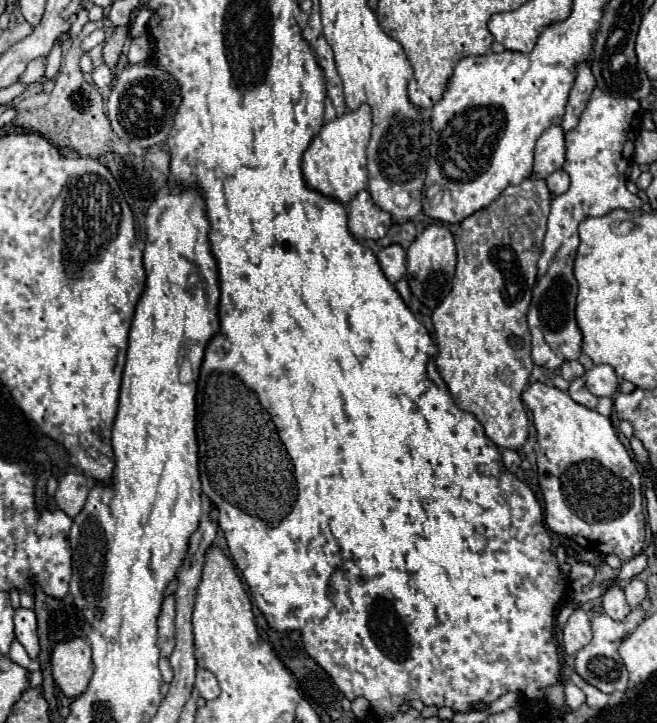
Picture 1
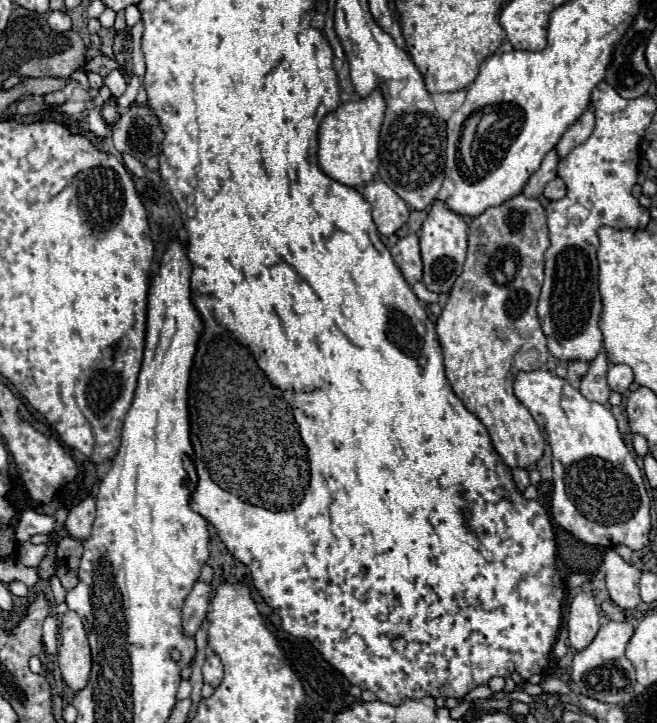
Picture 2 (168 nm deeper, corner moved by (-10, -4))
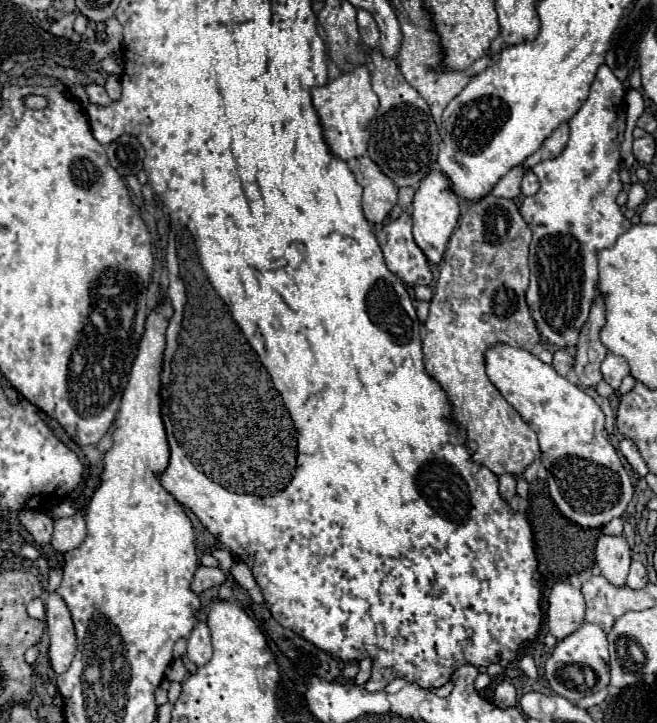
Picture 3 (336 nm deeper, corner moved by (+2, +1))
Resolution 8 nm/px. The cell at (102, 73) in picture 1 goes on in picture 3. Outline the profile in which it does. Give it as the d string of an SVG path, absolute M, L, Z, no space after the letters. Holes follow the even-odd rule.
M108 75L108 81L106 81L106 91L108 91L108 97L112 101L120 99L120 77L118 75Z

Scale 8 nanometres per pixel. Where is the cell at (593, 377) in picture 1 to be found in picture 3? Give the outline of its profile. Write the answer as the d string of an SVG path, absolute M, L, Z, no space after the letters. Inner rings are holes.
M608 353L606 359L602 361L602 375L604 375L604 381L606 381L608 385L612 385L616 391L618 391L622 379L624 379L628 373L630 373L630 367L628 367L626 359L620 357L620 355Z

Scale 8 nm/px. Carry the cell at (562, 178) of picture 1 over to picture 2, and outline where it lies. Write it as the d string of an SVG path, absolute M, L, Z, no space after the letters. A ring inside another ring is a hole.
M554 178L554 180L546 186L546 190L544 190L544 196L546 196L548 200L560 200L560 198L564 198L566 194L568 194L568 188L566 188L564 180L560 180L560 178Z

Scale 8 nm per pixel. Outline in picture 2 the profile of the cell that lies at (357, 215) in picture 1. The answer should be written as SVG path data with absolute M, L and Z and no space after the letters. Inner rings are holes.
M378 176L362 188L362 196L372 206L372 220L380 236L392 236L408 222L408 204L396 196L396 192L392 192L392 188L388 188Z

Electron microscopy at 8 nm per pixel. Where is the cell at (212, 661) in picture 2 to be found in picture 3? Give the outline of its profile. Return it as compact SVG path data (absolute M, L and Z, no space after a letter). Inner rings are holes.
M204 621L196 623L188 637L188 655L192 663L196 665L206 665L212 657L212 645L210 645L210 629Z

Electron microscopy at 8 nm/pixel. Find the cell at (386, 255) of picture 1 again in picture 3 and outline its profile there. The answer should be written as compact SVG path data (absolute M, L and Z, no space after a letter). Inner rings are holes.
M402 213L398 219L388 221L378 235L378 243L388 269L406 285L414 287L432 283L432 265L412 237L410 213Z

